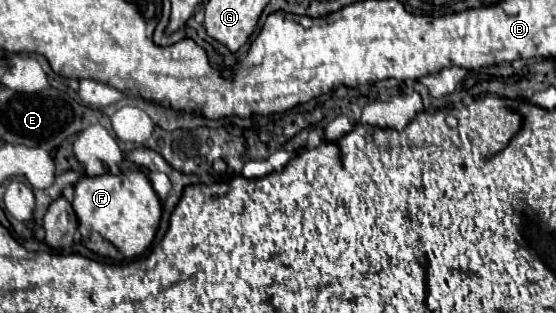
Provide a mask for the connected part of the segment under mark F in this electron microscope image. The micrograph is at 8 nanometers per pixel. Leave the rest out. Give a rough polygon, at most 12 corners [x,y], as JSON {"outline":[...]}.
{"outline":[[144,172],[82,176],[86,248],[122,260],[152,244],[162,202]]}

